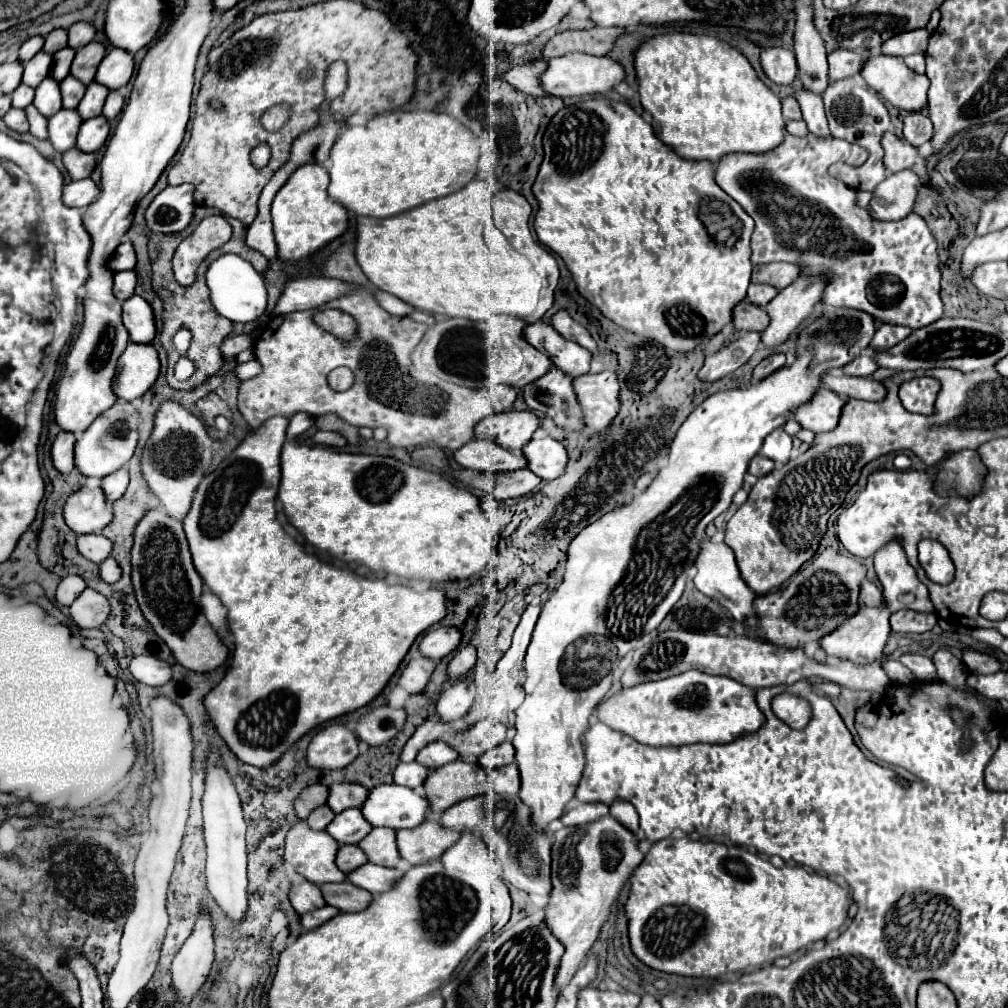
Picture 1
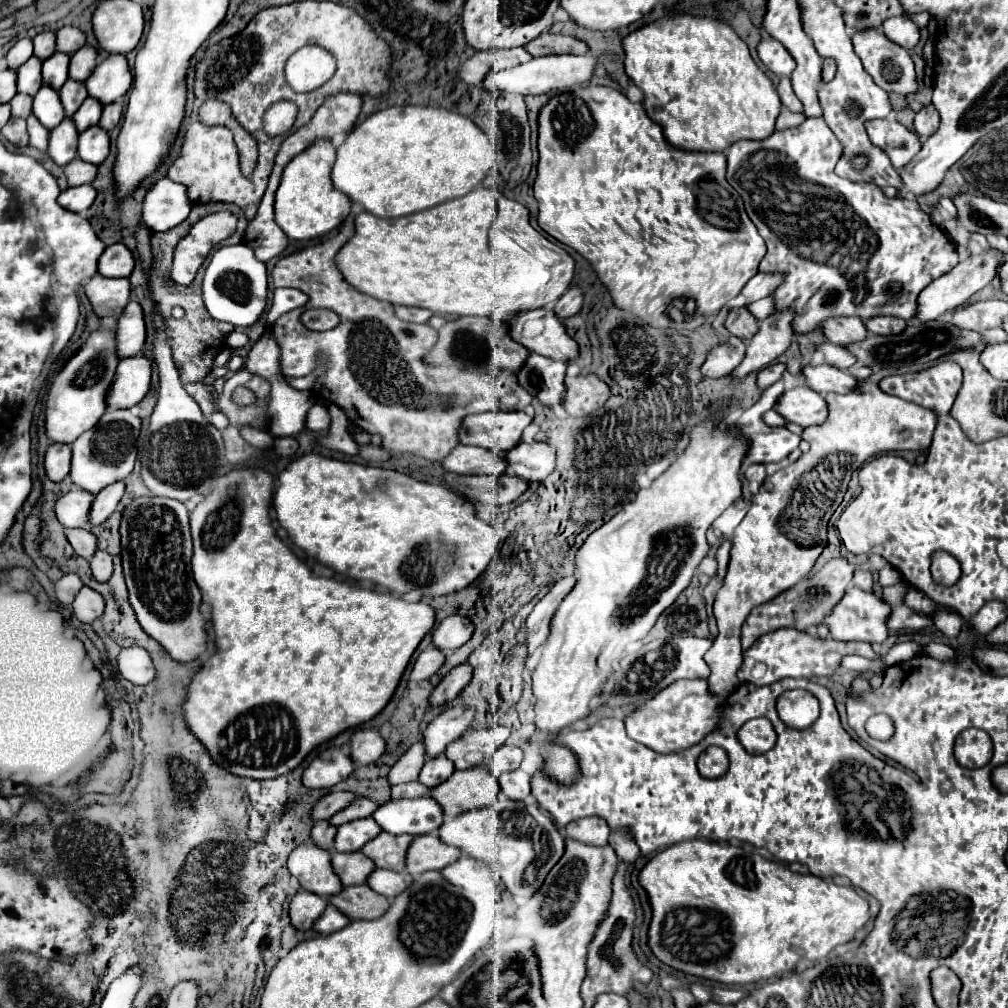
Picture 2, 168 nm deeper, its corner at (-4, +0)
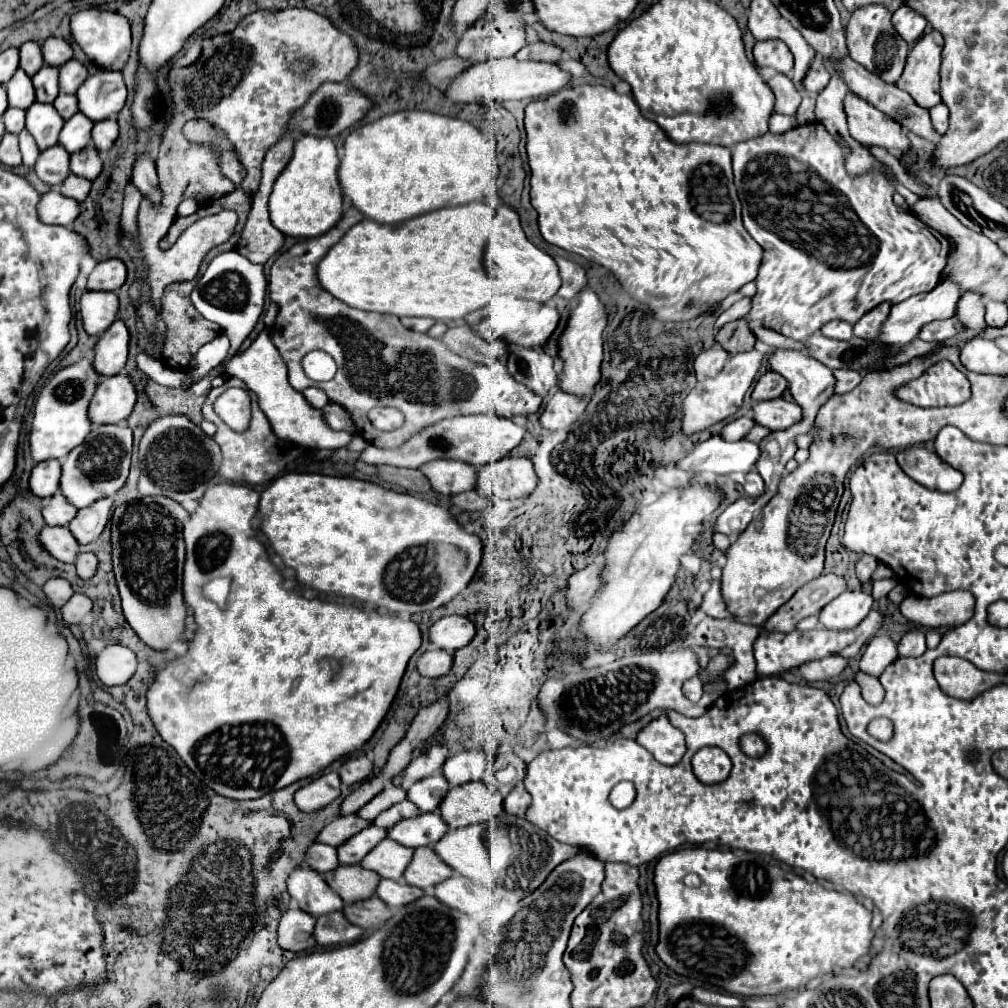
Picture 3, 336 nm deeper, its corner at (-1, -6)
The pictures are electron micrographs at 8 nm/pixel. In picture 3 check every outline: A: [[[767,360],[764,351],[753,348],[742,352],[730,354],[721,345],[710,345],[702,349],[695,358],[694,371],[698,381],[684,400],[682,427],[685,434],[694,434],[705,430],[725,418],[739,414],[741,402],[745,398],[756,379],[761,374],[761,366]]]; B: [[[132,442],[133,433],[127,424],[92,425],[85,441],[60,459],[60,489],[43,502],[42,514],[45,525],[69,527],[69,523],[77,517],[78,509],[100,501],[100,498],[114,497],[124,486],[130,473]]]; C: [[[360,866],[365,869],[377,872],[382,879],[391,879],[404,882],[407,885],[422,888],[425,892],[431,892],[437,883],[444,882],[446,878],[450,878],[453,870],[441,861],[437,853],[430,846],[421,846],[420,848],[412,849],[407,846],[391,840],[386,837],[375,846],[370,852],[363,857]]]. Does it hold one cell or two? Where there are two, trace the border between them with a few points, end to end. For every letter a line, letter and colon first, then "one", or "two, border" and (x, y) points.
A: two, border (730, 354), (724, 366), (715, 376), (698, 381)
B: two, border (58, 490), (68, 500), (78, 508)
C: two, border (414, 849), (412, 857), (402, 873), (401, 878), (403, 881)

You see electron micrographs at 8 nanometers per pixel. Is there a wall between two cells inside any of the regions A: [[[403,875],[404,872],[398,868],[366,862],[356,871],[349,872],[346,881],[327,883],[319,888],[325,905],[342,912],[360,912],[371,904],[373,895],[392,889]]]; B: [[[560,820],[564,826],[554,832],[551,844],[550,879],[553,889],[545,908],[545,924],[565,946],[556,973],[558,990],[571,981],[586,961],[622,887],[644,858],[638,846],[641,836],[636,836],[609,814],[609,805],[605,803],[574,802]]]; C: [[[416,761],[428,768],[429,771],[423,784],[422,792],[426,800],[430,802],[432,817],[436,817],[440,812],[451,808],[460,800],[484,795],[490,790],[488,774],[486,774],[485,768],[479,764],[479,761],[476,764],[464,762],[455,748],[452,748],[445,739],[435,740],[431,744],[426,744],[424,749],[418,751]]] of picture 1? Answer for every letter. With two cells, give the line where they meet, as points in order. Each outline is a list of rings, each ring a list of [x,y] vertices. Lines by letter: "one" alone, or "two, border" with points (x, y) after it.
A: two, border (347, 879), (369, 891), (372, 895)
B: two, border (608, 813), (588, 823), (564, 826)
C: two, border (459, 757), (444, 765), (429, 771)

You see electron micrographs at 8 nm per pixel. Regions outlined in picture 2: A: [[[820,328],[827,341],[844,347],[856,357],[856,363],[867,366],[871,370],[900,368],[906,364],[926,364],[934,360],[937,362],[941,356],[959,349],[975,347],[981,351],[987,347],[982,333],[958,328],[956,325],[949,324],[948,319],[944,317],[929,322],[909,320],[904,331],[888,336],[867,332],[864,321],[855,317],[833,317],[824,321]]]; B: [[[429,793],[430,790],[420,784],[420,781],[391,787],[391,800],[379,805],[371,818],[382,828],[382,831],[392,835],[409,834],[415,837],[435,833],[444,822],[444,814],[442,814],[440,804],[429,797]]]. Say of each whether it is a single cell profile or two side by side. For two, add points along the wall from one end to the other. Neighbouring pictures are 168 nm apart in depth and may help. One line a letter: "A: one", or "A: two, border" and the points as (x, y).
A: two, border (867, 332), (858, 341), (842, 346)
B: two, border (428, 797), (409, 798), (391, 800)

